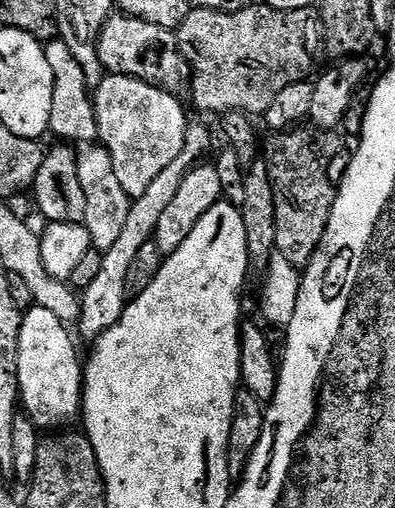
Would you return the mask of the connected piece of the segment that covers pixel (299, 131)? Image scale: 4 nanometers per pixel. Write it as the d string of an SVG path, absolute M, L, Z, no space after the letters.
M296 126L280 135L275 144L275 153L269 156L271 177L278 192L279 210L279 239L278 247L292 261L310 261L315 252L323 245L323 239L327 234L327 227L331 222L331 212L334 210L335 197L337 195L337 180L331 177L331 171L343 152L343 140L335 130L328 130L323 126Z

